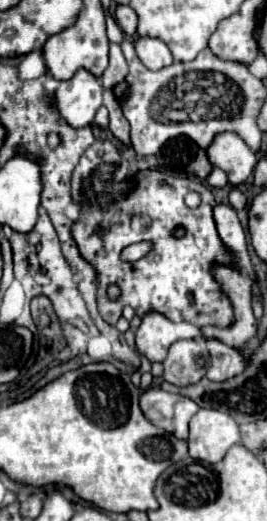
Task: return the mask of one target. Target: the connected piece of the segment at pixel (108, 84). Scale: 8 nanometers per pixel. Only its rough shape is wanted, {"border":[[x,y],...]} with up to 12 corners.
{"border":[[119,44],[109,46],[109,66],[101,76],[105,88],[115,88],[129,74]]}

